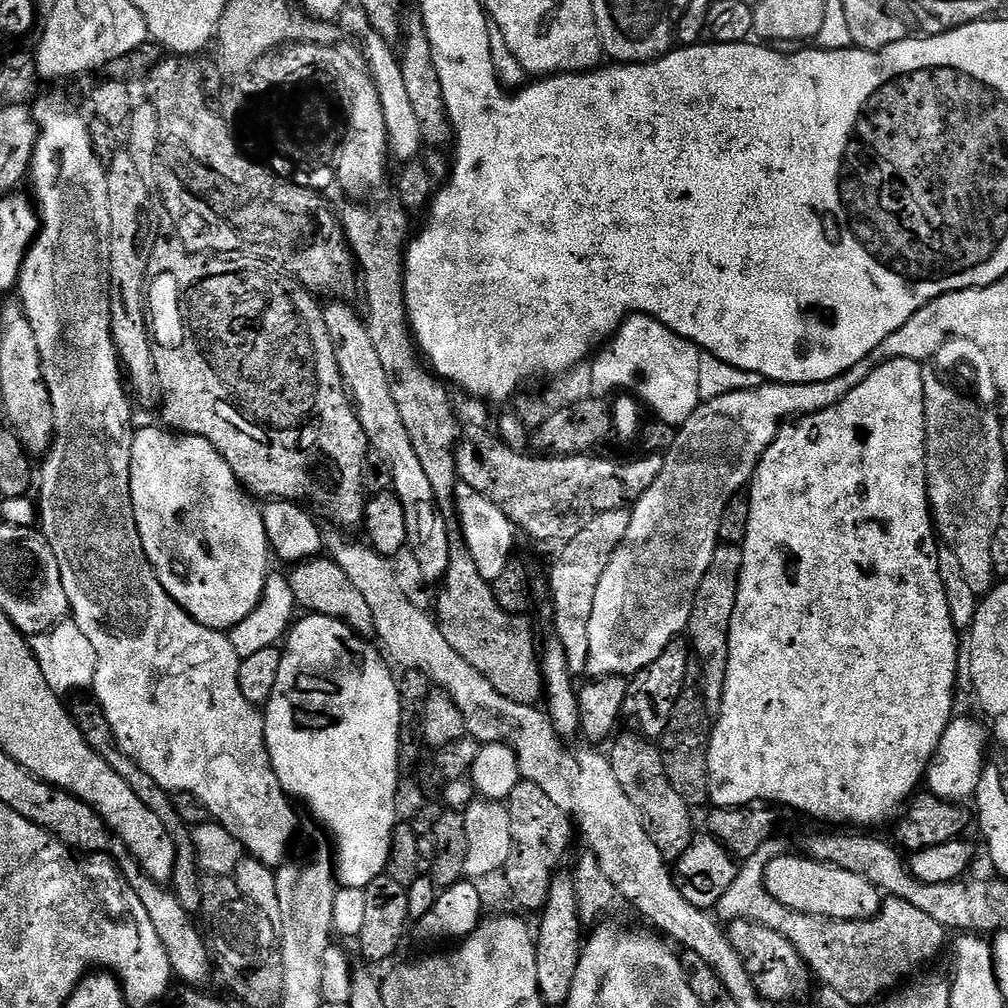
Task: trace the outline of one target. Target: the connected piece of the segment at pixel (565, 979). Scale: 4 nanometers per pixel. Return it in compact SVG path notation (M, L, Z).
M557 875L548 891L548 901L539 913L540 932L535 933L536 961L538 962L538 986L540 997L545 1005L567 1005L571 998L572 987L578 974L578 962L582 945L586 940L586 932L580 929L580 899L576 893L576 881L571 875Z

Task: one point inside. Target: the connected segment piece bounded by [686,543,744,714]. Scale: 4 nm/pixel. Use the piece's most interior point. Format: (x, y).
(709, 627)

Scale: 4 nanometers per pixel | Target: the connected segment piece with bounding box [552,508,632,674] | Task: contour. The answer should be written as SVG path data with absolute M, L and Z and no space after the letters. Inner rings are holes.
M628 508L610 510L610 514L602 514L582 530L582 534L567 541L560 552L560 557L552 564L552 604L556 610L555 637L562 642L566 650L568 665L574 674L584 674L588 671L588 655L590 654L590 616L594 614L594 594L598 594L598 582L602 582L602 574L606 574L606 566L618 550L622 538L626 538L626 530L630 530L631 511Z

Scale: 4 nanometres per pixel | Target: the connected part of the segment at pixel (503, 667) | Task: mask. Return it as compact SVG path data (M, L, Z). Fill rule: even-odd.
M456 530L450 531L450 566L442 587L434 612L446 642L450 642L478 674L485 676L498 694L519 704L539 705L544 695L544 675L540 669L542 648L539 643L536 645L536 632L529 617L511 616L498 606L490 581L478 574L478 566L474 566L474 558L470 558L470 550Z

